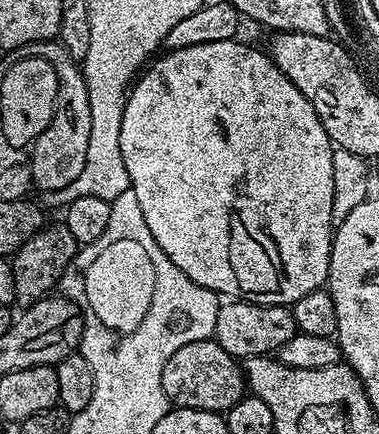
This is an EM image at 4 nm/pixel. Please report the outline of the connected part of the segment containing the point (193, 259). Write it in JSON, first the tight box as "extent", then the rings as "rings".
{"extent":[119,38,335,306],"rings":[[[234,38],[223,42],[203,42],[199,46],[187,46],[174,52],[166,51],[164,53],[165,56],[158,55],[140,75],[139,81],[132,87],[126,99],[125,109],[123,110],[123,131],[119,133],[119,146],[123,146],[123,162],[127,162],[127,174],[129,175],[131,191],[139,198],[143,216],[147,218],[147,226],[151,226],[151,234],[155,234],[155,242],[159,242],[163,254],[167,254],[167,258],[171,258],[171,262],[175,262],[175,266],[179,266],[179,270],[183,270],[183,274],[187,274],[187,278],[191,278],[191,282],[216,292],[218,297],[221,298],[248,300],[250,304],[283,304],[292,306],[307,294],[324,289],[329,279],[331,246],[333,245],[333,234],[335,231],[335,223],[332,218],[332,198],[335,190],[332,158],[335,145],[329,139],[327,130],[323,130],[323,122],[319,122],[319,114],[315,114],[315,106],[311,106],[311,102],[307,98],[303,98],[301,91],[281,73],[272,55],[265,53],[264,56],[259,49],[252,48],[249,44],[240,44],[239,41],[240,39]]]}

